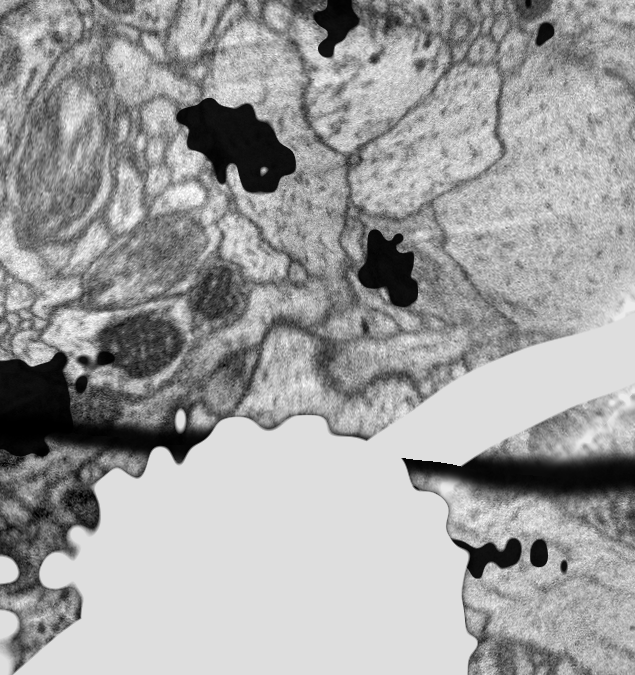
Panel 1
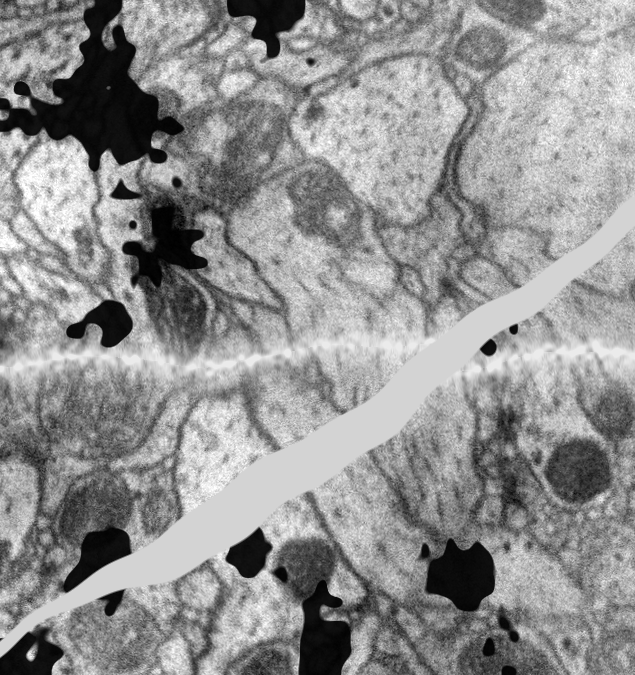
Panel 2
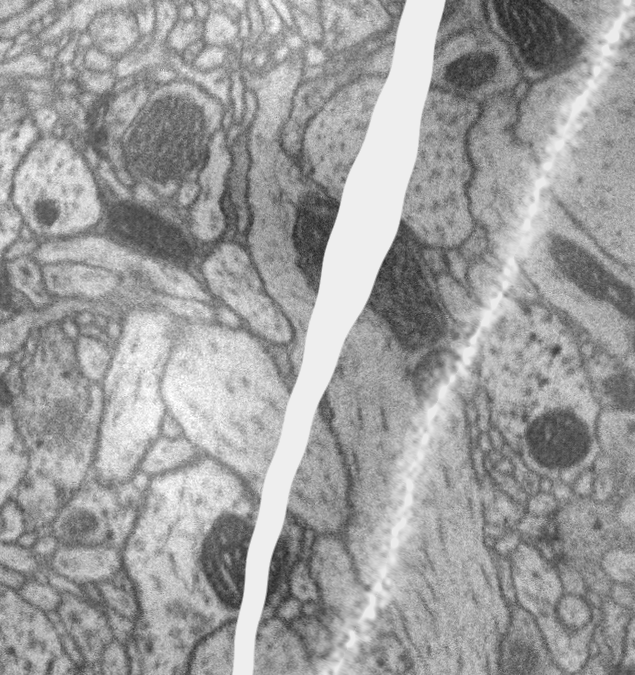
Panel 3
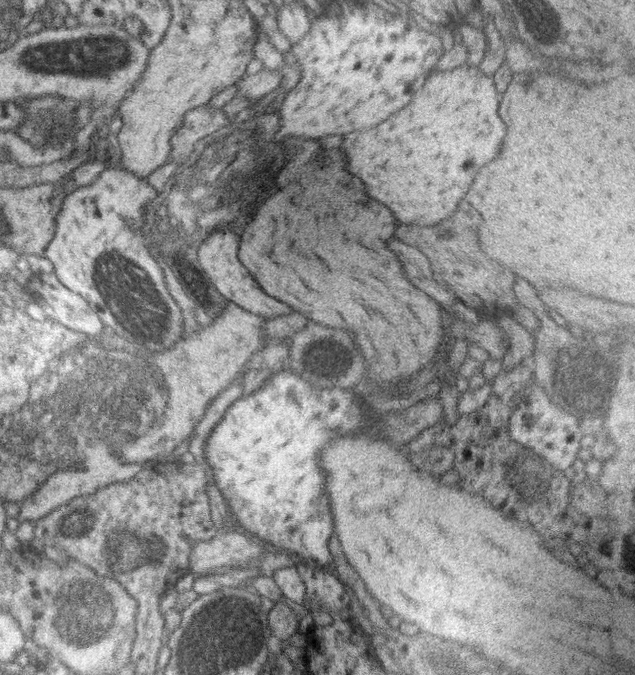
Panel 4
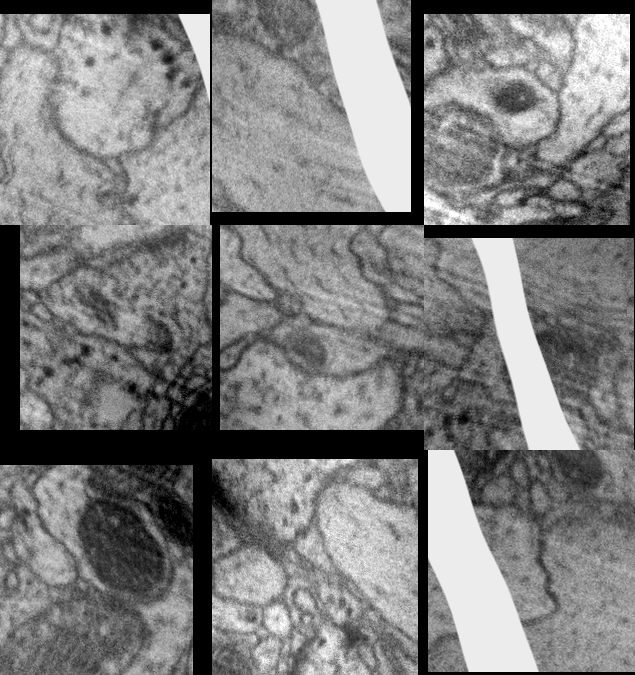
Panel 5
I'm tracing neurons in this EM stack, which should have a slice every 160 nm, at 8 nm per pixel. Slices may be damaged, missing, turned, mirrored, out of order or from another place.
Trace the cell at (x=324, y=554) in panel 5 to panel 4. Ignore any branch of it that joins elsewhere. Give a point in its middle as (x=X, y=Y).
(x=347, y=574)

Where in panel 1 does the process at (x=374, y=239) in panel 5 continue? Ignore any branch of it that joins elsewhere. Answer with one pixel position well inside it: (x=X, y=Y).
(x=351, y=238)

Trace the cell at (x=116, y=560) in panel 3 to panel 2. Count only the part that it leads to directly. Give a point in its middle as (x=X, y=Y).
(x=201, y=590)

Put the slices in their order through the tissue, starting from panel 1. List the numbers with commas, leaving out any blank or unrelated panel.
1, 5, 4, 2, 3

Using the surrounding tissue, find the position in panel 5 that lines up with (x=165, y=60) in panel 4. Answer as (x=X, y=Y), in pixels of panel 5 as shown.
(x=565, y=95)

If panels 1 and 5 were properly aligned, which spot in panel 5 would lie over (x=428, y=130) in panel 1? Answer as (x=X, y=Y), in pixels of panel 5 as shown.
(x=205, y=157)

